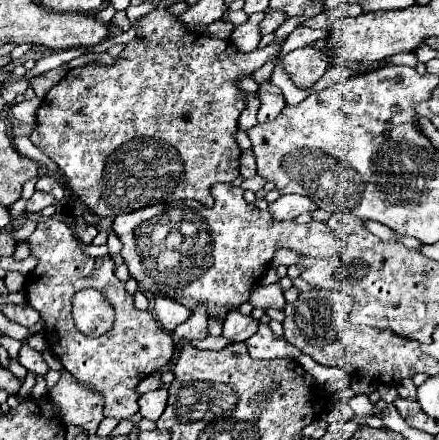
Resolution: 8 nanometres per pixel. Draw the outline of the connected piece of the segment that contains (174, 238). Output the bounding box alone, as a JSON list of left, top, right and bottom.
[112,183,346,321]

